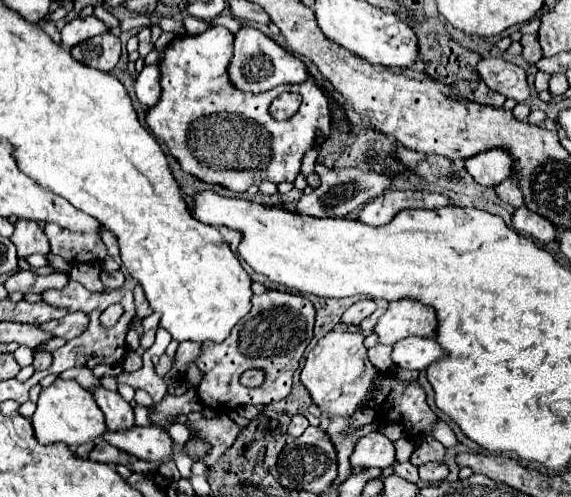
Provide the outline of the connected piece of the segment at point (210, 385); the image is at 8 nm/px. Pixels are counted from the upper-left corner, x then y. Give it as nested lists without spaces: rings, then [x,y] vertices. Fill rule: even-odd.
[[[267,291],[265,295],[253,295],[253,309],[249,311],[249,315],[245,319],[241,319],[231,335],[223,341],[223,343],[203,343],[203,353],[197,361],[197,367],[201,369],[203,377],[201,383],[197,387],[199,399],[205,407],[213,409],[215,413],[231,413],[237,411],[243,405],[269,405],[269,403],[277,403],[281,399],[285,399],[291,391],[291,383],[293,383],[293,373],[299,367],[299,361],[307,349],[307,345],[313,339],[313,323],[315,323],[315,307],[311,305],[311,301],[307,297],[295,295],[295,293],[283,293],[283,291]],[[259,367],[265,371],[265,383],[257,389],[247,389],[239,383],[239,377],[245,369],[253,369]]]

